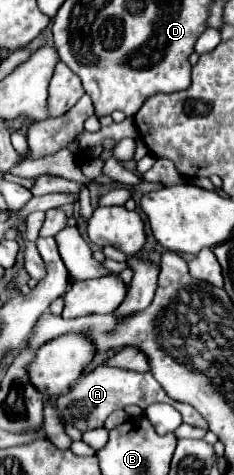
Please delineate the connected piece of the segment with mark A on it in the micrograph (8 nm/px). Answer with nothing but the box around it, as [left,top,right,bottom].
[55,366,207,430]

